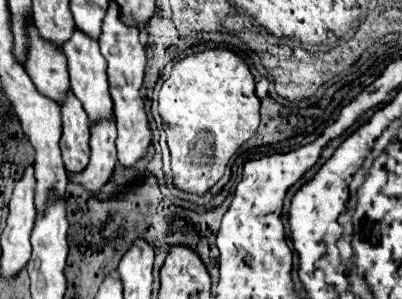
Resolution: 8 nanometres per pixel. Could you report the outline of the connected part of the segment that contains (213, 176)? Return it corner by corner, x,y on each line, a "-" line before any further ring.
224,47
192,51
184,57
178,57
172,63
170,75
158,91
158,113
162,117
162,127
168,137
176,187
180,187
182,191
190,191
190,193
204,193
224,175
224,169
230,157
258,129
260,99
256,97
254,85
256,85
254,77
244,57

